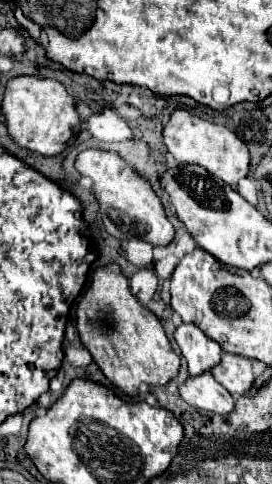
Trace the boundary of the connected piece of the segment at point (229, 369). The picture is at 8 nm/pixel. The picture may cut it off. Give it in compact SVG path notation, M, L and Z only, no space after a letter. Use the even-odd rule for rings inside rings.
M223 352L221 362L211 368L211 374L219 384L223 384L231 394L237 396L245 394L255 380L249 358L239 354L227 354L227 352Z

